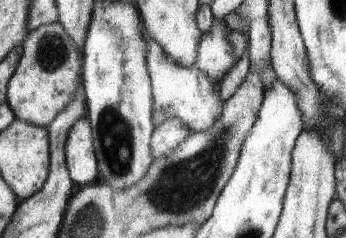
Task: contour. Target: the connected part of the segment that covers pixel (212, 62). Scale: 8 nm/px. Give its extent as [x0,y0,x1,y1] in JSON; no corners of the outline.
[194,18,238,84]

